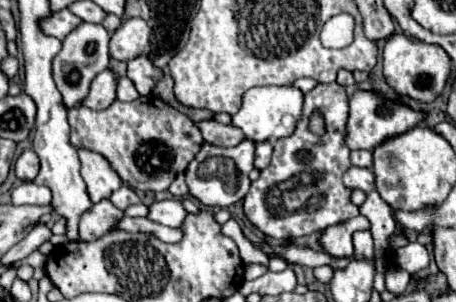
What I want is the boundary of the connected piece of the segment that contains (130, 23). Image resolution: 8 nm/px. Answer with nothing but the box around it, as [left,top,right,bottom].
[109,18,151,60]

